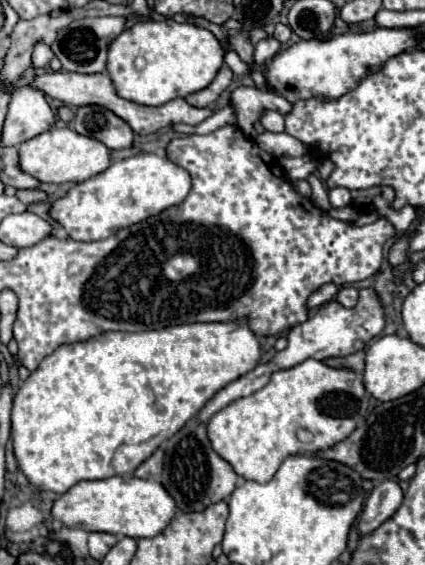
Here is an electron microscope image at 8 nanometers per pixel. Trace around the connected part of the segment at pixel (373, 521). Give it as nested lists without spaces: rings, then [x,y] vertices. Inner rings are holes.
[[[395,481],[379,483],[371,491],[365,503],[365,509],[361,513],[361,519],[357,523],[359,537],[363,539],[367,533],[373,533],[379,525],[383,525],[383,521],[387,521],[397,511],[397,507],[401,505],[401,499],[403,499],[401,487]]]

